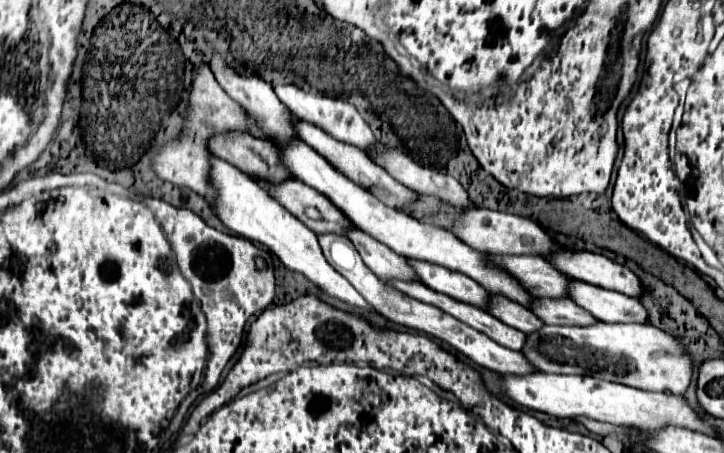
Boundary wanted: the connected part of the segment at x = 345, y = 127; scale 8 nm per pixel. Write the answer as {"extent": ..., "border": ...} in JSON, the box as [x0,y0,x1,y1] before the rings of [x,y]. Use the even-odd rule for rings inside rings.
{"extent":[273,84,377,152],"border":[[[279,84],[279,86],[273,86],[273,90],[279,96],[279,100],[283,100],[283,104],[287,104],[291,112],[295,112],[295,116],[299,116],[301,120],[311,120],[311,124],[319,124],[319,128],[323,128],[325,132],[331,132],[335,140],[347,140],[347,144],[355,144],[357,148],[363,148],[363,152],[367,152],[367,148],[375,148],[377,140],[353,104],[345,100],[321,96],[321,94],[303,92],[293,84]]]}

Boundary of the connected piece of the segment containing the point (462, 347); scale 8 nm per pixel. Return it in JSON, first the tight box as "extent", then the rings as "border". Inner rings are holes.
{"extent":[319,234,539,374],"border":[[[321,234],[319,236],[319,244],[323,248],[323,254],[327,258],[327,262],[339,272],[343,274],[353,286],[355,290],[383,316],[387,316],[389,320],[397,322],[397,324],[403,324],[407,328],[413,328],[417,332],[427,332],[429,336],[433,338],[439,338],[447,344],[451,344],[457,352],[465,354],[467,358],[471,358],[475,364],[483,366],[483,368],[489,368],[489,370],[495,370],[499,374],[523,374],[523,372],[539,372],[537,368],[531,368],[531,364],[527,364],[527,360],[523,360],[523,354],[521,352],[515,352],[515,350],[509,350],[505,346],[499,346],[497,342],[493,342],[489,336],[485,336],[483,332],[477,332],[475,328],[459,322],[457,318],[453,316],[447,316],[447,312],[431,306],[431,304],[423,304],[419,300],[411,300],[411,296],[399,292],[397,288],[391,288],[387,282],[379,280],[361,260],[359,252],[355,250],[355,246],[343,238],[343,236],[337,236],[337,234]]]}

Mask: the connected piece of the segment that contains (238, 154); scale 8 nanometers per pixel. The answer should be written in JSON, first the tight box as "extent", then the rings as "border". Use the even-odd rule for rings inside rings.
{"extent":[209,132,293,184],"border":[[[229,132],[213,136],[209,148],[215,156],[235,164],[235,168],[249,176],[263,176],[263,180],[271,180],[273,184],[293,178],[291,172],[279,164],[279,152],[275,152],[275,146],[249,134]]]}

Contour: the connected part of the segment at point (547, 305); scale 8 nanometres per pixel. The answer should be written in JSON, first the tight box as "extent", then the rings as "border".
{"extent":[531,298,597,326],"border":[[[539,298],[531,306],[533,314],[537,314],[545,324],[559,324],[559,326],[591,326],[597,320],[583,312],[573,300],[551,300],[551,298]]]}

